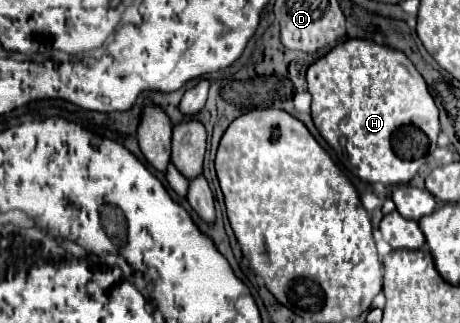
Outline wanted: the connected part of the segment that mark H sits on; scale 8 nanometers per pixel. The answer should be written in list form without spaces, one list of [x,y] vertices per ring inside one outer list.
[[[348,39],[308,67],[308,91],[312,95],[312,119],[326,143],[344,155],[354,175],[366,183],[402,185],[410,183],[416,171],[426,163],[440,133],[438,107],[428,93],[426,81],[412,61],[396,49],[368,39]]]

